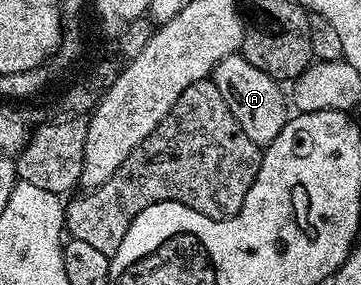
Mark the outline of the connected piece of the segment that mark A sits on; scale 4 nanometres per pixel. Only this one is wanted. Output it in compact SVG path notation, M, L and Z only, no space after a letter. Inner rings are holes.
M240 53L226 56L215 66L210 78L220 95L228 104L240 129L258 146L265 147L279 136L281 129L290 118L290 105L280 89L281 84L273 75L268 75L252 65Z

